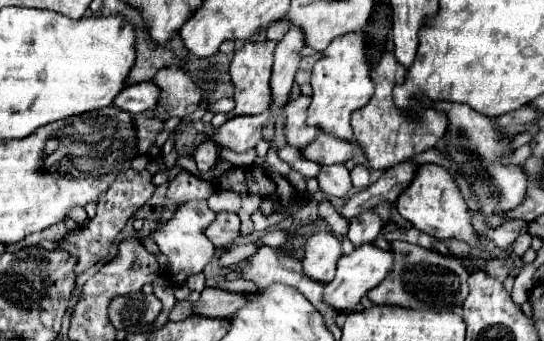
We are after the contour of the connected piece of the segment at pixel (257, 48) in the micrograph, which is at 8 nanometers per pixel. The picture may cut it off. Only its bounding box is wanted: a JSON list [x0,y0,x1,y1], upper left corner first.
[228,41,276,115]

